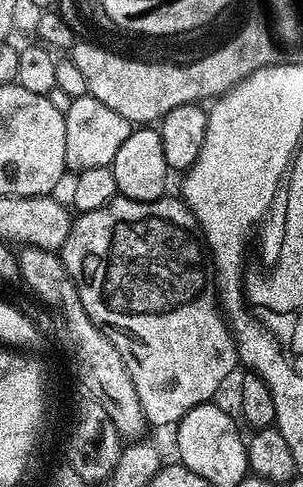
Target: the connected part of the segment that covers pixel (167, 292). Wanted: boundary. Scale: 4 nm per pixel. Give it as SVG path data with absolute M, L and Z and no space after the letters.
M115 197L108 205L100 209L83 211L73 220L68 235L68 241L63 245L60 252L63 264L68 273L73 277L75 285L79 289L80 301L87 311L88 317L100 328L120 349L120 357L124 357L124 365L128 365L128 373L132 377L132 385L136 385L136 393L140 397L140 405L144 409L144 417L147 424L158 427L176 425L188 413L188 409L196 409L196 405L211 402L214 394L222 387L222 382L234 371L234 366L239 366L238 345L234 341L234 332L227 316L224 314L220 302L218 281L214 273L214 265L210 258L210 252L206 246L206 240L202 237L202 230L196 221L196 217L188 209L188 205L181 198L163 197L145 203L144 201L132 201Z

